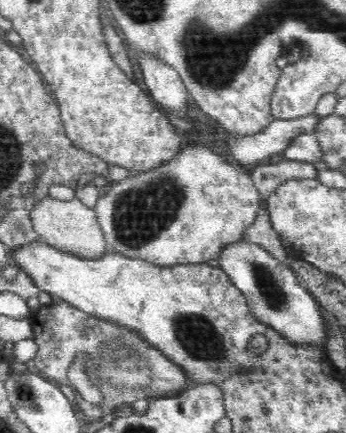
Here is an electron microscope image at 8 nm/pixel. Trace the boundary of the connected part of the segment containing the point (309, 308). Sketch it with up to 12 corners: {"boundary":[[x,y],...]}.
{"boundary":[[244,239],[213,264],[254,318],[306,347],[322,312],[288,264]]}

